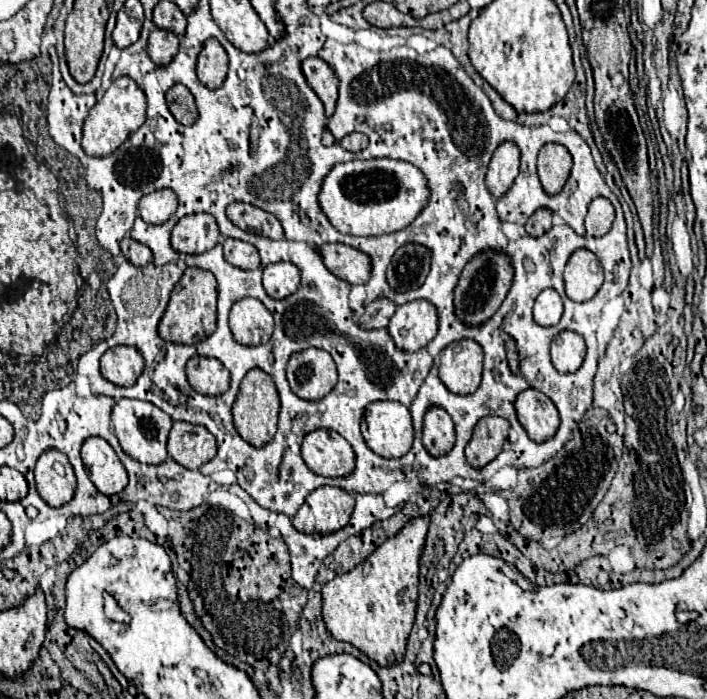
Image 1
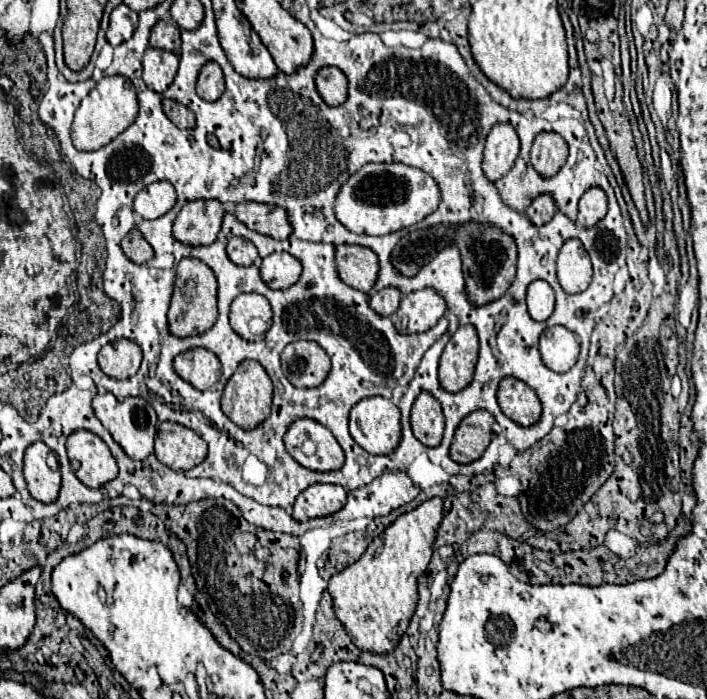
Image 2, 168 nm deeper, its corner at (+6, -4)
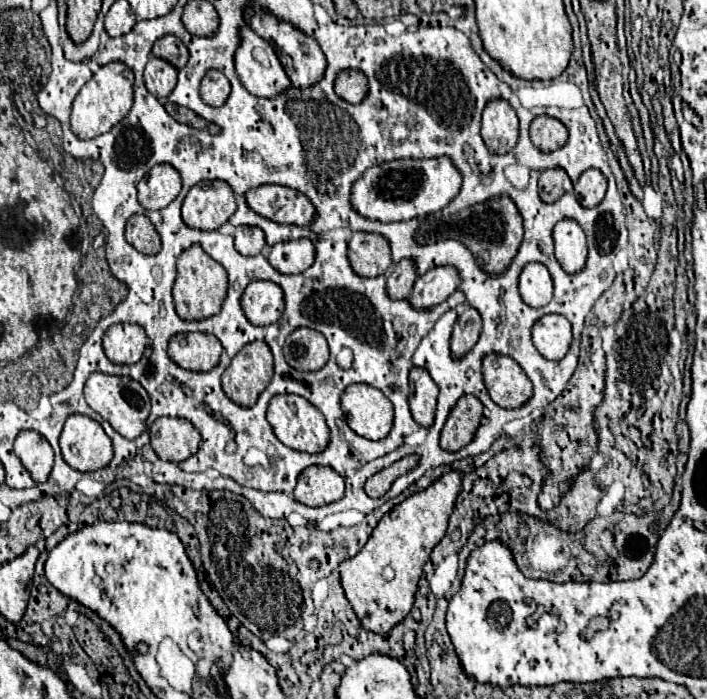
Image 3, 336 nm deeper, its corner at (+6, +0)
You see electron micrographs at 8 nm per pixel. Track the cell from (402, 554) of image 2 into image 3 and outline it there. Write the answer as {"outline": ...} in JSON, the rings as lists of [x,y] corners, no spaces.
{"outline":[[[451,470],[443,474],[431,486],[411,494],[391,512],[387,512],[375,526],[361,552],[339,566],[345,596],[367,630],[385,634],[409,614],[423,566],[429,560],[431,550],[445,536],[447,522],[459,494],[461,472]]]}

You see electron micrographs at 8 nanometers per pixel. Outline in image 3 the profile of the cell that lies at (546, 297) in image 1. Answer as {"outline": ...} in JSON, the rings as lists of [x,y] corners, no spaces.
{"outline":[[[529,262],[519,276],[519,294],[525,304],[539,308],[553,298],[553,280],[545,264]]]}

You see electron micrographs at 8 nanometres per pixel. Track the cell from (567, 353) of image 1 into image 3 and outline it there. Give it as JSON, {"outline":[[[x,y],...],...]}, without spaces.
{"outline":[[[545,314],[531,330],[535,348],[549,360],[561,360],[571,344],[571,324],[561,314]]]}

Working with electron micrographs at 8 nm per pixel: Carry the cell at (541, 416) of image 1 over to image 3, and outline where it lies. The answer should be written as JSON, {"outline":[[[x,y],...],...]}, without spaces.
{"outline":[[[485,356],[481,374],[491,400],[503,408],[517,408],[533,396],[531,380],[511,356]]]}

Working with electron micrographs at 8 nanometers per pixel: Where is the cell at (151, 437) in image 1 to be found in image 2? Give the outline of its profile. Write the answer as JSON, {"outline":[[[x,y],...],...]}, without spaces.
{"outline":[[[103,392],[93,398],[95,416],[111,432],[113,440],[123,448],[123,452],[133,460],[145,460],[153,454],[153,440],[157,434],[157,414],[145,398],[125,398],[117,400],[113,394]]]}

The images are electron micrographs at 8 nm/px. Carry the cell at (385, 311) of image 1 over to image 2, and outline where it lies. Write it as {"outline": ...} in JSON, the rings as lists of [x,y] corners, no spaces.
{"outline":[[[383,288],[373,296],[369,296],[369,306],[381,316],[395,314],[399,308],[399,302],[401,302],[401,292],[397,288]]]}

